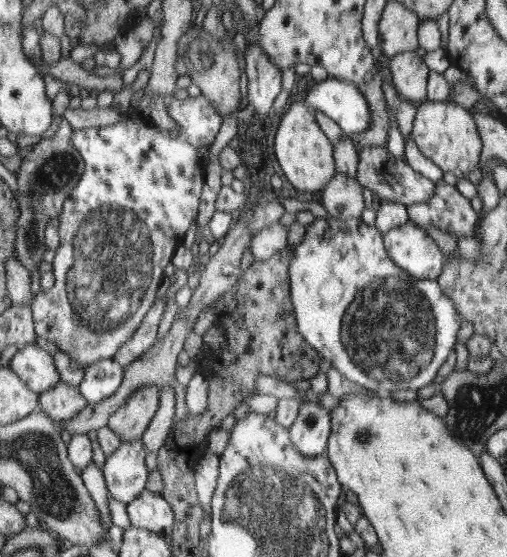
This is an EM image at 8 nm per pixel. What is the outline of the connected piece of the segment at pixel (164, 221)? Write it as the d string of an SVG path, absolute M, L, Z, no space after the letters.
M188 95L184 100L174 97L167 109L168 116L182 131L152 129L144 124L140 114L132 114L132 120L120 120L105 127L74 129L70 137L85 169L58 216L61 242L52 271L56 282L49 291L36 294L31 312L37 336L52 342L53 347L58 346L58 351L82 366L112 358L138 330L156 303L156 290L163 282L164 268L170 264L176 248L198 216L204 186L204 166L198 157L198 148L211 146L220 130L222 116L204 95Z

